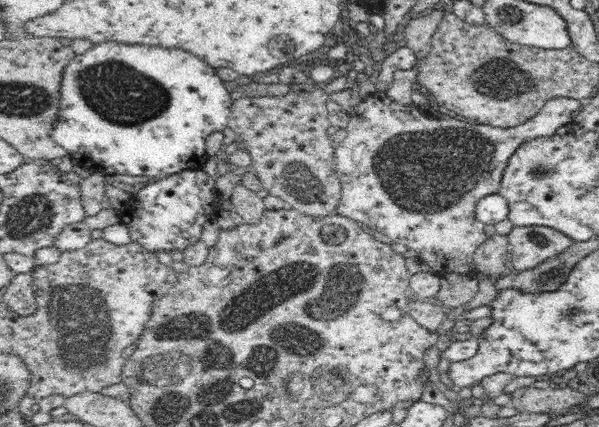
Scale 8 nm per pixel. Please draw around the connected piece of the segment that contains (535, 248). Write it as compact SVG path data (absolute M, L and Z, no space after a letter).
M514 226L507 237L513 272L525 272L537 267L565 252L574 241L548 226Z

